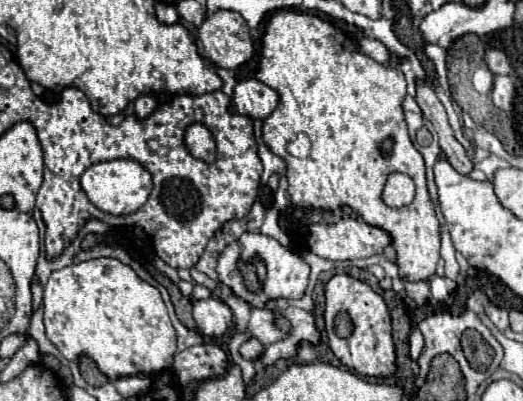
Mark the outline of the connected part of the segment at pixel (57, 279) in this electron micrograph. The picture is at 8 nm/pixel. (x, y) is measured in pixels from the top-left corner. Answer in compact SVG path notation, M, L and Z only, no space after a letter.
M97 258L57 270L43 286L47 338L67 360L87 356L115 382L123 376L171 368L177 334L161 294L115 258Z

